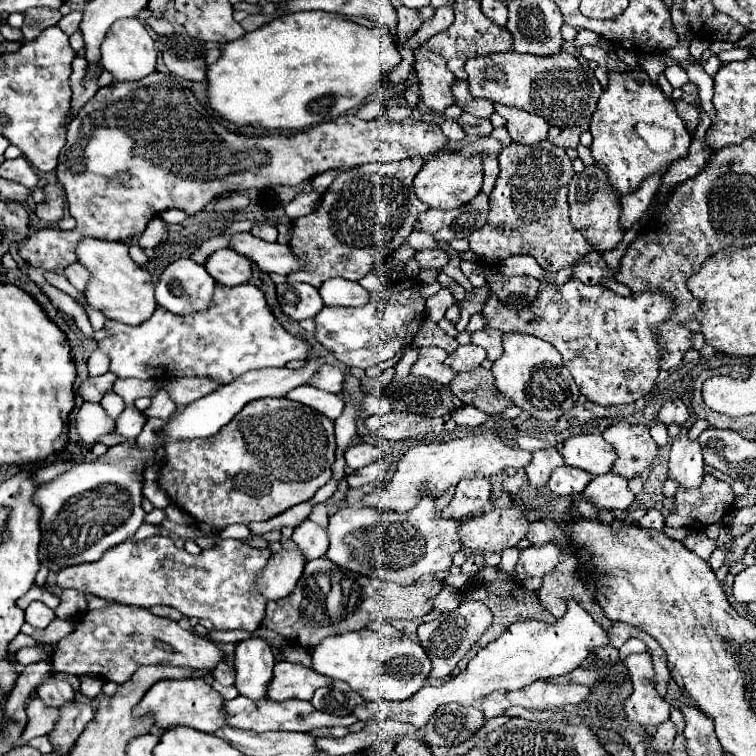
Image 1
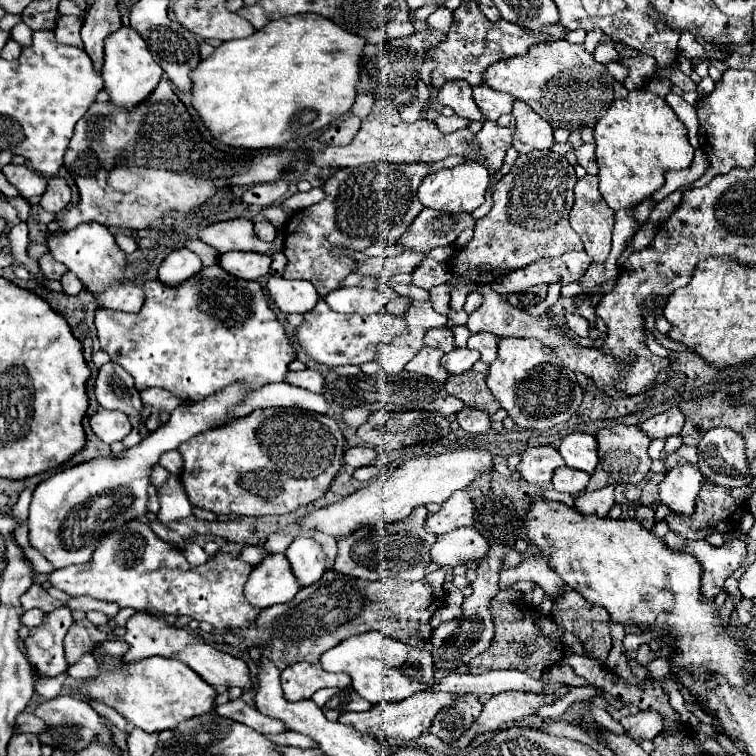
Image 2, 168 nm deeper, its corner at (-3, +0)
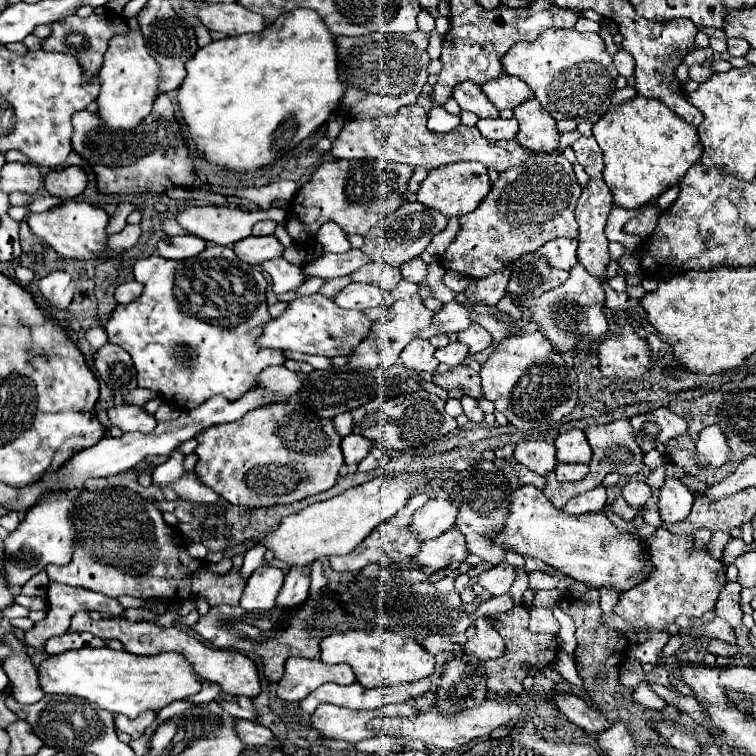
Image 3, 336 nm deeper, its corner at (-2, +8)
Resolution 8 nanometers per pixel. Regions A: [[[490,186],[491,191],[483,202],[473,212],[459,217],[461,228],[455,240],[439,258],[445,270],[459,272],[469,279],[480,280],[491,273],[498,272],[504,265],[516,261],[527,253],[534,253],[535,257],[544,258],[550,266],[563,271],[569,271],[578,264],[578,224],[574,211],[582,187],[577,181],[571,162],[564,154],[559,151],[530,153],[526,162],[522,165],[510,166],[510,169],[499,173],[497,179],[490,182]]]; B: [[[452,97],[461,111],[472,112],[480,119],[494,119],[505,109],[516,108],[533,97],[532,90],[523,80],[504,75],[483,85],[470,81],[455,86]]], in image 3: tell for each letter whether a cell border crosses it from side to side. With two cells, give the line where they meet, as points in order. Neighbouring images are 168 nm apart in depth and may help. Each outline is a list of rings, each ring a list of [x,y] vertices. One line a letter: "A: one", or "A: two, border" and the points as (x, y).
A: two, border (577, 239), (557, 237), (547, 241), (533, 252)
B: two, border (480, 85), (482, 93), (499, 111)

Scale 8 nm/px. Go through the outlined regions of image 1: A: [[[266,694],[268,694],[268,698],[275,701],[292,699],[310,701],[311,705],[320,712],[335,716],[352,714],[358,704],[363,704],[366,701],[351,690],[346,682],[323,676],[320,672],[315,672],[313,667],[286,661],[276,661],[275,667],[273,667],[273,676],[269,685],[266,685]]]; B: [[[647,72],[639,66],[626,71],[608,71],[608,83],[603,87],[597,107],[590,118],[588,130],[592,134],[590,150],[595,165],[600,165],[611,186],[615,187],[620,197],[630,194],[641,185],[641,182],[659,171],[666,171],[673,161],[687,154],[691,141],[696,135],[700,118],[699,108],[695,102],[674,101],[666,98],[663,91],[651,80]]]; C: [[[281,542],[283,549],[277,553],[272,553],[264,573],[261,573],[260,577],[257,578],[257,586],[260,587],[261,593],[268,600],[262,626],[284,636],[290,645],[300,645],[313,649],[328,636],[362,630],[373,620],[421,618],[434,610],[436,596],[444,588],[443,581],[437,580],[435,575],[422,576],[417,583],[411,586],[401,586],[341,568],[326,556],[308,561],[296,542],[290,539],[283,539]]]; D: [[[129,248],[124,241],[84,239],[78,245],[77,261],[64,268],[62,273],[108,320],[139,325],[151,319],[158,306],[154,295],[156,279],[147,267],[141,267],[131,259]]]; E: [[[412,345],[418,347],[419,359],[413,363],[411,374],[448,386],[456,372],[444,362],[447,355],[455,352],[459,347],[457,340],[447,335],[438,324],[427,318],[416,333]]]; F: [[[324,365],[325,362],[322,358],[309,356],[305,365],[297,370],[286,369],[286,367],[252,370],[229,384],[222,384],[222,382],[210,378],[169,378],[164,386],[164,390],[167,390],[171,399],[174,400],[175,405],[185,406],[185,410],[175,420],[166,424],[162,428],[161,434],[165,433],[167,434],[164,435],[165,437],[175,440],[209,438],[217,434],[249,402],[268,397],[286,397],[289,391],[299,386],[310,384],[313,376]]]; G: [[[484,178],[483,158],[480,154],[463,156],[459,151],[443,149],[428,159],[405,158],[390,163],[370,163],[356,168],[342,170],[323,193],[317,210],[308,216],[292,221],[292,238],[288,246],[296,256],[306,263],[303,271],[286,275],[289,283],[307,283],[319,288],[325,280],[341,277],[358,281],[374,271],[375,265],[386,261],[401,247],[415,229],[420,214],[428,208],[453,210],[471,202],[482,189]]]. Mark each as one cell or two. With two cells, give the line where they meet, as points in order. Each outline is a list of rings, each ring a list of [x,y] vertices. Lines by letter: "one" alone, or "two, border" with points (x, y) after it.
A: two, border (333, 681), (327, 686), (319, 687), (313, 693), (310, 701)
B: two, border (674, 101), (676, 113), (683, 120), (686, 130), (692, 137)
C: two, border (308, 561), (302, 569), (302, 573), (292, 591), (284, 597), (268, 601)
D: two, border (77, 261), (90, 271), (84, 292)
E: two, border (418, 348), (434, 345), (443, 348), (448, 353)
F: two, border (222, 384), (203, 395), (185, 406)
G: two, border (425, 160), (413, 178), (412, 188), (415, 196), (428, 207)

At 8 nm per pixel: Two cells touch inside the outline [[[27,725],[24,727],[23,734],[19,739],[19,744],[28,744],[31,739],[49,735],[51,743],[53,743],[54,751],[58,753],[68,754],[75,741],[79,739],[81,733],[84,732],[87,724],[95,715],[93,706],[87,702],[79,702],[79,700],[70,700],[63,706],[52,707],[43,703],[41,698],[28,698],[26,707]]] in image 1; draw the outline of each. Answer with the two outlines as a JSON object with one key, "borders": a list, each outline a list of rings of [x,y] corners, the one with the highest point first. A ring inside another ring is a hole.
{"borders":[[[[39,697],[28,698],[26,711],[28,721],[19,744],[28,744],[31,739],[48,735],[60,718],[60,707],[49,706]]],[[[73,699],[60,706],[60,718],[55,728],[48,734],[54,751],[68,754],[94,715],[93,706],[87,702]]]]}

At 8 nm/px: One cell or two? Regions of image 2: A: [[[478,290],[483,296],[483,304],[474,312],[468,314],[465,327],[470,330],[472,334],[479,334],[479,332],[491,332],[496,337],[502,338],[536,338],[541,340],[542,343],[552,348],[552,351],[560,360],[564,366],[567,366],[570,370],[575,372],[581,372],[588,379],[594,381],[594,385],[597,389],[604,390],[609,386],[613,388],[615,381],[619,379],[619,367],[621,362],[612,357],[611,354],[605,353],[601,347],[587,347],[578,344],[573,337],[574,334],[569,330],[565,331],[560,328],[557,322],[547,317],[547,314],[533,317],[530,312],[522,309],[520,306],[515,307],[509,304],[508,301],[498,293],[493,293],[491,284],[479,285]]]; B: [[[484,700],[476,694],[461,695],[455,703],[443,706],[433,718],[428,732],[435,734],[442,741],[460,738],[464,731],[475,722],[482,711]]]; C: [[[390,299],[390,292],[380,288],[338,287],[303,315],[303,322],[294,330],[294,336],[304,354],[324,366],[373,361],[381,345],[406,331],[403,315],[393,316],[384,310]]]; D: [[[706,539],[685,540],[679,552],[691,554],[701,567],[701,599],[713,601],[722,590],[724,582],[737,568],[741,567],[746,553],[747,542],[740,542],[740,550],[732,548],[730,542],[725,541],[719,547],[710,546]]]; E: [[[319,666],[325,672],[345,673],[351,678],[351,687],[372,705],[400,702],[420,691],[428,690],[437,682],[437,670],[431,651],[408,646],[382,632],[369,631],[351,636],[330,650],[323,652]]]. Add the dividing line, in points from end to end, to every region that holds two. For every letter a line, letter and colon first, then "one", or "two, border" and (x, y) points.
A: one
B: one
C: two, border (324, 299), (331, 309), (340, 313), (370, 315), (378, 311), (384, 311)
D: one
E: one

